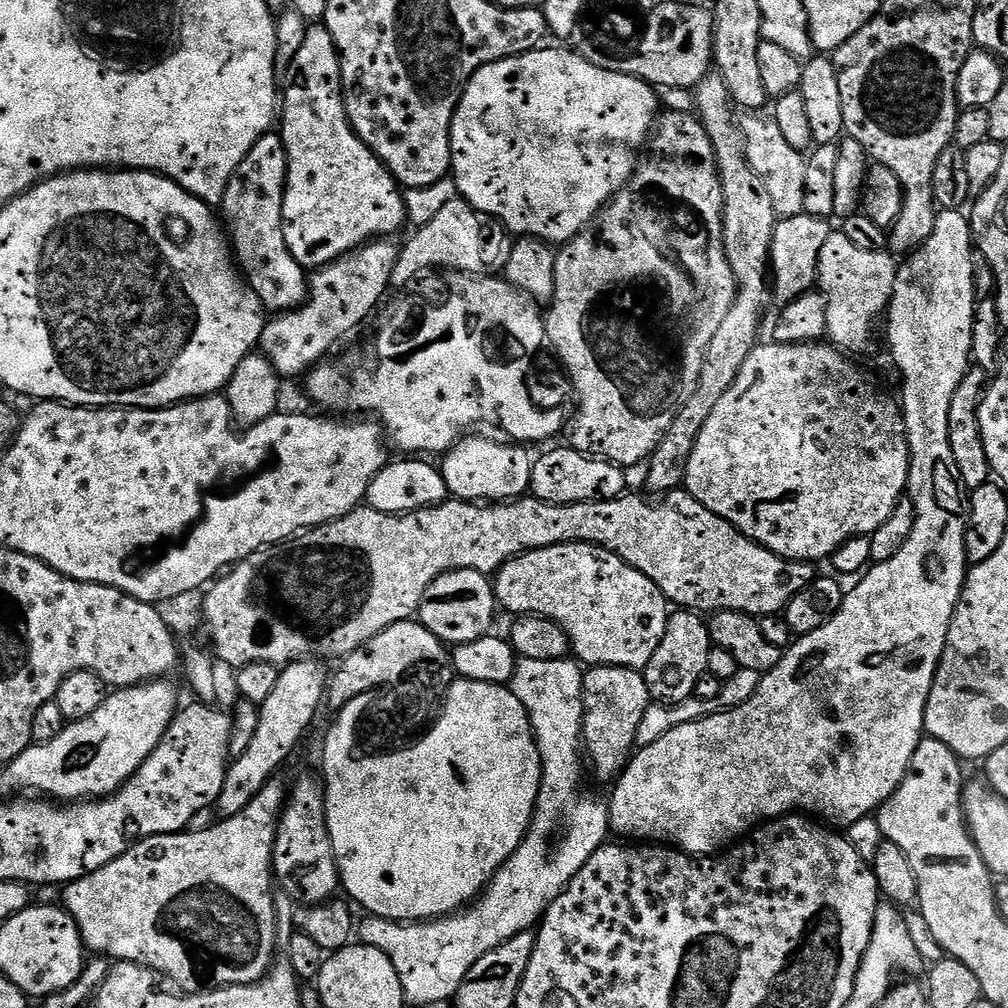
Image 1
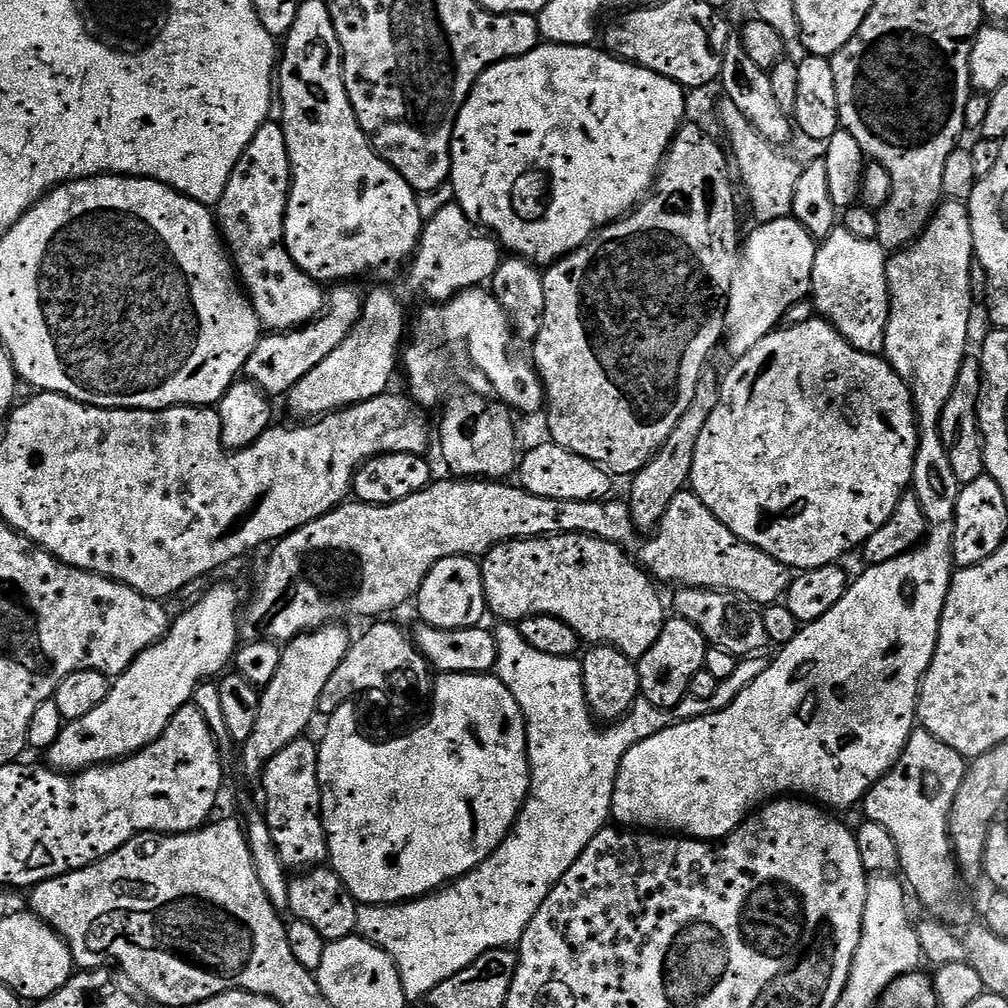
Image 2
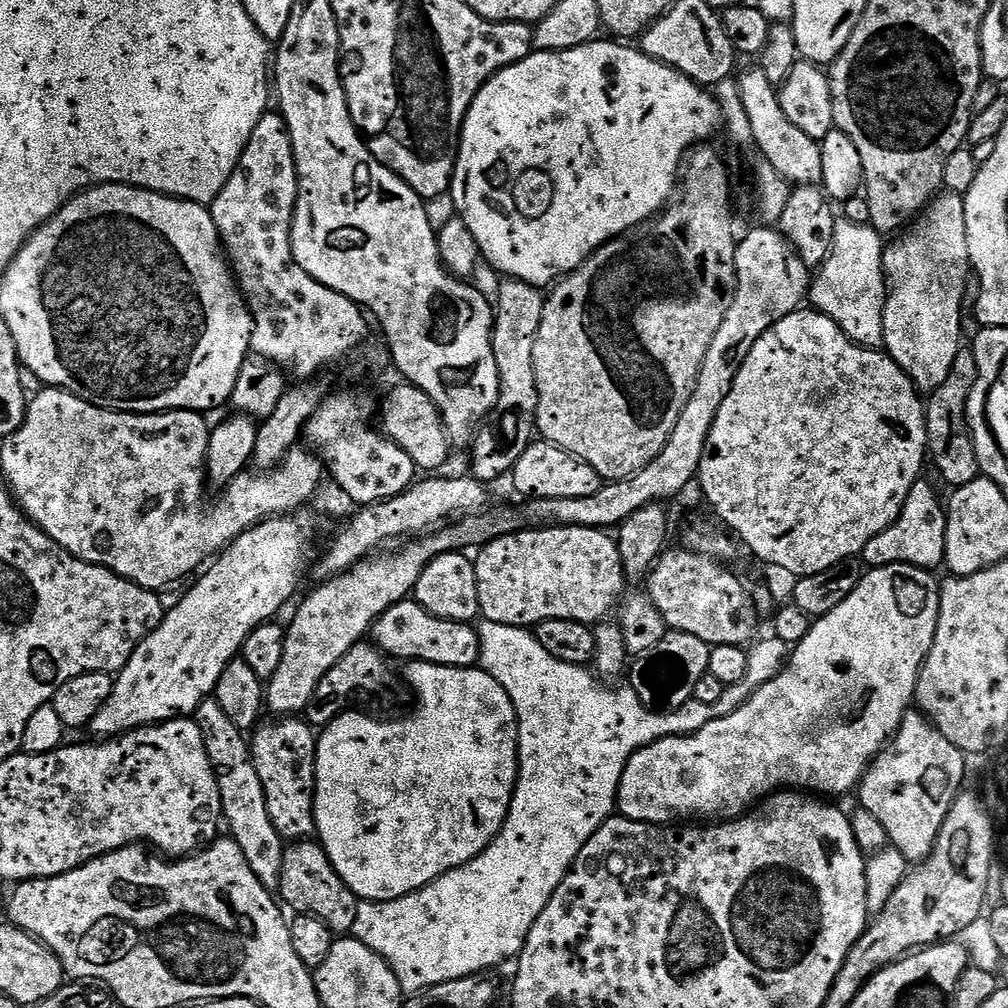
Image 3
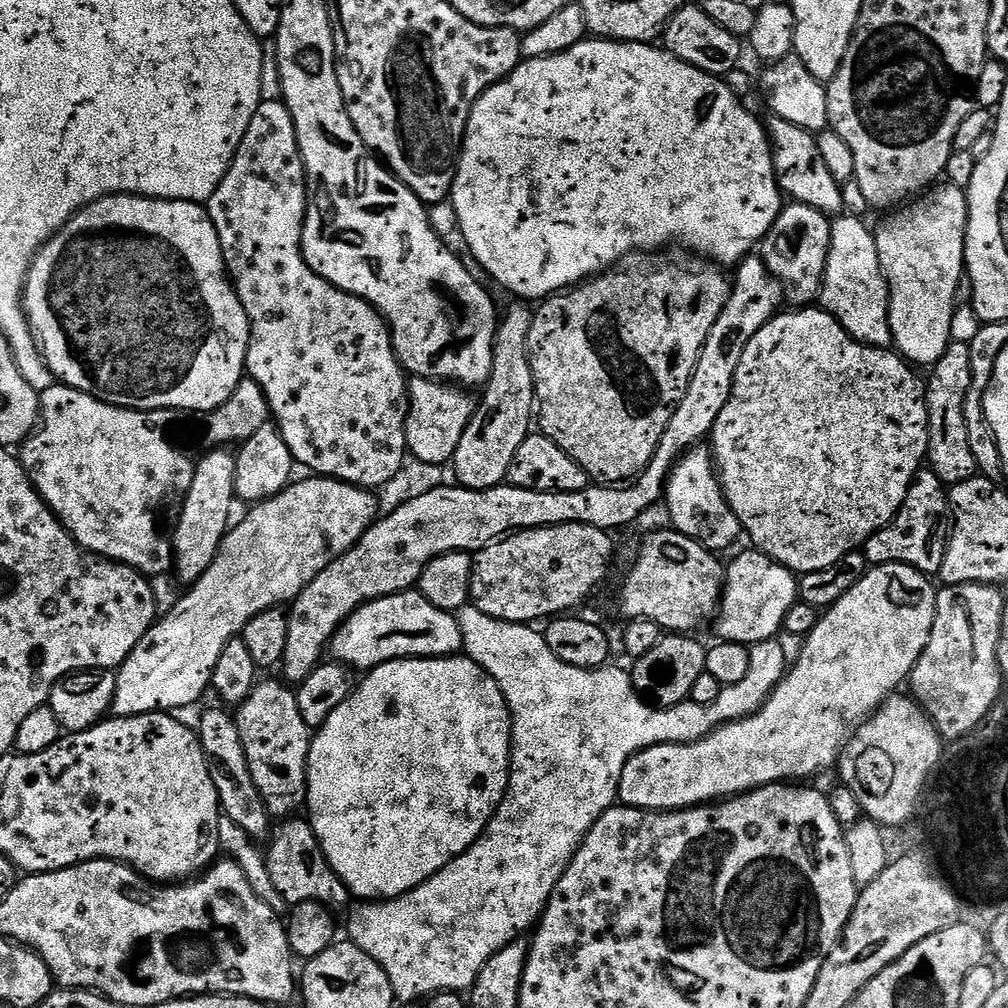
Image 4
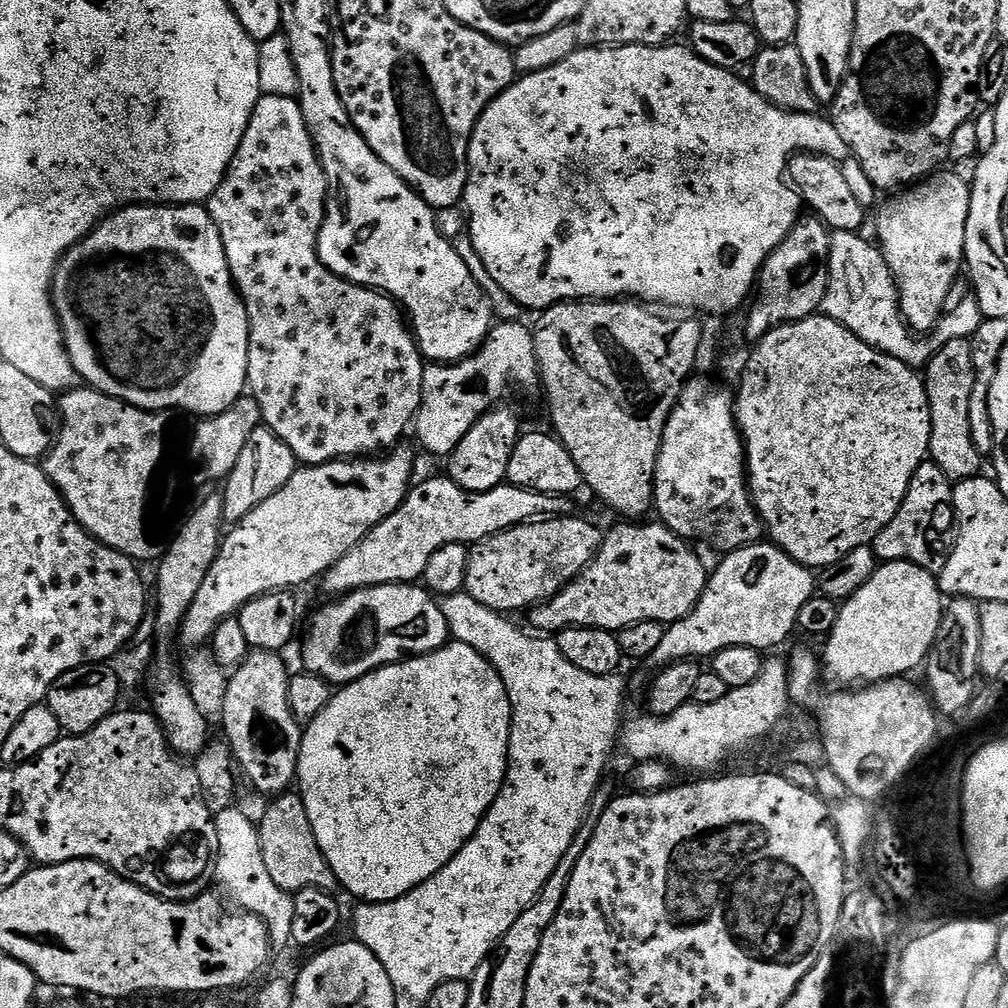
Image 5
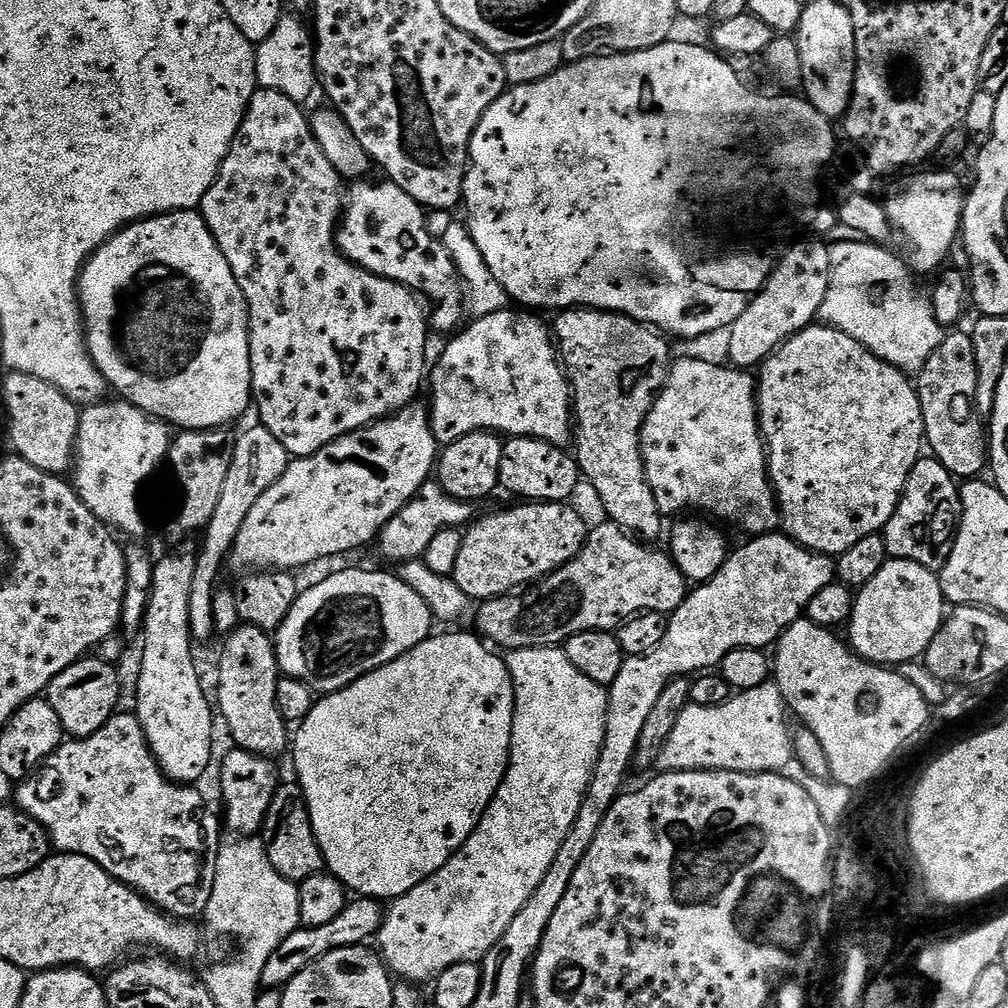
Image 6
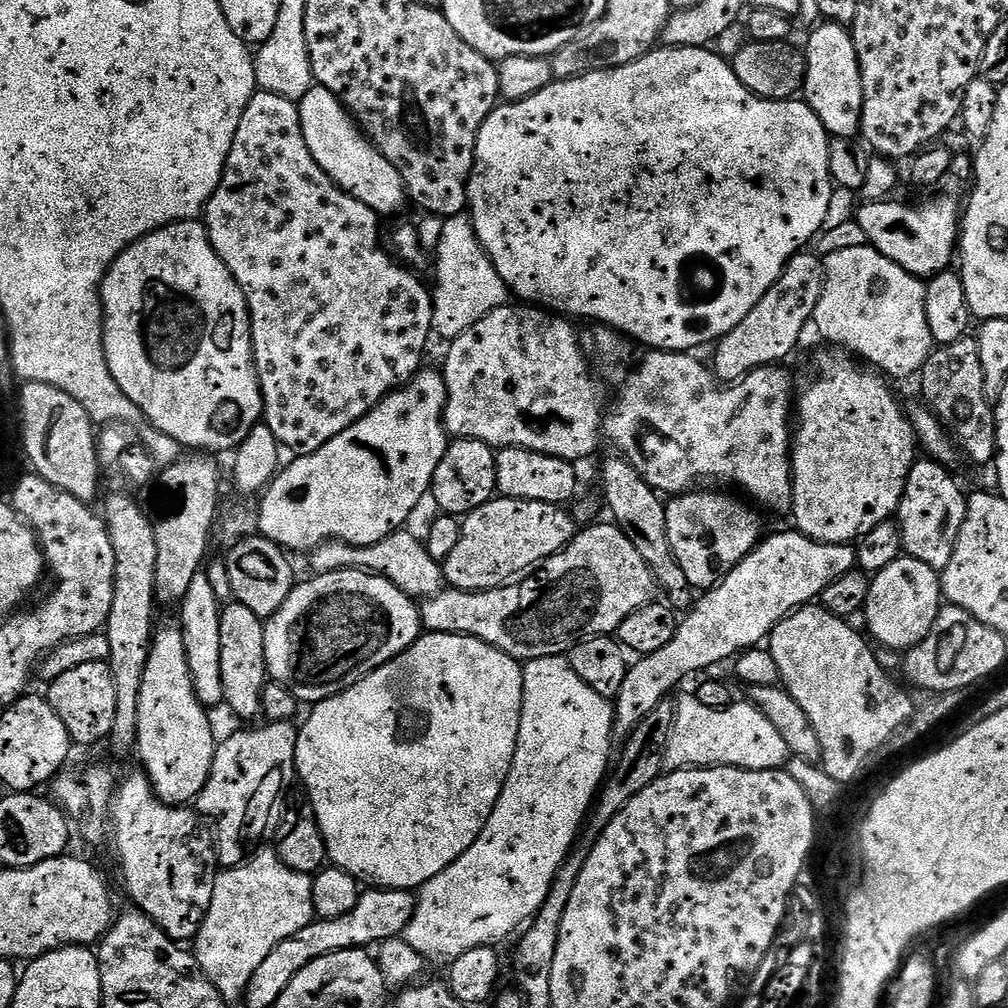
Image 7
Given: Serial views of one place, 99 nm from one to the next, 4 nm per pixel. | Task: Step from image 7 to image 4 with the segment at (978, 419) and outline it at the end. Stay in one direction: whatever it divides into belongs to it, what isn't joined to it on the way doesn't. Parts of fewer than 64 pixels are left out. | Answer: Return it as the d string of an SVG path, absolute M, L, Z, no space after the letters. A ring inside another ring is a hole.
M951 343L946 354L931 365L932 377L926 380L928 401L928 455L927 467L946 486L961 484L977 475L974 450L970 450L970 434L966 430L964 396L972 385L970 350L966 344Z

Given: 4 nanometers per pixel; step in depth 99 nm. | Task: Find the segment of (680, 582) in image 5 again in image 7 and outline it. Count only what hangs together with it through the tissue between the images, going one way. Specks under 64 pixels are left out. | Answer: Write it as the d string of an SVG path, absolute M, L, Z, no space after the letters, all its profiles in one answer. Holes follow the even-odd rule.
M612 522L600 523L581 527L561 552L522 570L502 586L481 592L467 592L448 586L444 591L427 597L419 605L421 625L428 632L473 636L521 662L564 656L579 640L586 640L589 636L613 635L617 631L615 628L623 624L625 627L635 612L647 609L653 603L652 595L657 595L658 585L650 566L642 562L642 554L634 550L634 542L626 538L622 529Z

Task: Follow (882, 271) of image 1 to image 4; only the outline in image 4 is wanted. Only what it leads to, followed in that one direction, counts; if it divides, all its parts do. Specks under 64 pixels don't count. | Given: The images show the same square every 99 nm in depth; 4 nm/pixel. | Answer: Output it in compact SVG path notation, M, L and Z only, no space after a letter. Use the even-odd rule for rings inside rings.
M847 214L832 220L832 237L824 271L824 286L820 289L818 300L824 311L829 312L855 340L862 344L870 344L873 348L888 348L892 344L892 331L888 321L888 280L880 265L873 229L867 228L864 223L861 217Z

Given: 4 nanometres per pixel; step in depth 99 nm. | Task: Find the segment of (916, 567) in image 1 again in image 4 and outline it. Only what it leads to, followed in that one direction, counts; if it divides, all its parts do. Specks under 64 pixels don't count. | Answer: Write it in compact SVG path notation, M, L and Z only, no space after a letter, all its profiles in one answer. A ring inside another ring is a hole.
M944 182L939 186L933 187L931 190L925 191L923 195L911 201L907 206L901 207L899 210L885 216L888 217L880 225L875 225L874 235L876 237L876 249L878 250L880 265L884 271L885 278L888 280L888 321L890 322L890 330L892 331L892 344L895 351L903 356L909 364L913 366L919 366L919 364L931 366L938 362L938 358L942 358L942 354L946 354L948 345L953 343L952 314L957 309L954 302L954 294L958 290L958 282L966 274L966 265L964 263L964 232L968 229L968 194L965 189L959 188L949 182ZM882 564L873 567L864 573L864 576L852 589L838 602L834 602L831 608L821 615L819 622L814 626L814 630L803 641L804 649L800 652L800 657L795 657L794 663L789 667L785 677L776 685L775 690L768 695L767 700L760 705L757 712L751 716L746 716L742 720L734 720L727 724L719 725L712 729L708 735L701 740L695 740L693 744L656 744L652 748L644 748L636 752L626 762L622 770L622 782L620 783L620 795L618 797L621 805L629 808L649 808L652 811L675 811L678 808L695 807L701 804L718 802L723 798L739 795L742 792L749 792L753 788L764 787L767 784L778 784L781 782L800 782L803 776L812 776L815 772L820 772L823 768L828 768L837 763L840 756L838 748L842 744L842 736L849 730L855 729L864 723L875 713L881 704L885 703L897 691L900 683L907 681L912 674L912 667L918 662L926 642L930 638L930 630L934 626L934 614L936 613L937 589L932 588L932 584L927 575L917 572L915 568L905 564Z

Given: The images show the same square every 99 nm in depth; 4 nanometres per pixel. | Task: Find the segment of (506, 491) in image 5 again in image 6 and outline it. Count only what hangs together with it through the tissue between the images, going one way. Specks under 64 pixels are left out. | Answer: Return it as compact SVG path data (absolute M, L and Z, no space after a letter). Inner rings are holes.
M426 483L420 487L416 496L404 509L398 514L394 514L394 518L390 518L390 522L380 532L378 545L380 544L380 548L388 560L407 562L421 559L426 546L430 546L434 534L438 534L438 530L443 528L463 529L473 519L472 508L473 505L469 501L459 500L446 494L439 483Z

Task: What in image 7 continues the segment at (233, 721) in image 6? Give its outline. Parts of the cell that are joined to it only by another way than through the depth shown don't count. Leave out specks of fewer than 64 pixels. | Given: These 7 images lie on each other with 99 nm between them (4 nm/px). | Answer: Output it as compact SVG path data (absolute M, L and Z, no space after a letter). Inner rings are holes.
M228 602L220 610L220 629L222 630L222 690L224 691L224 704L232 707L236 716L244 720L252 720L261 715L260 703L262 690L268 683L268 667L266 666L266 638L264 637L265 621L254 610L246 610L246 606L235 602Z

